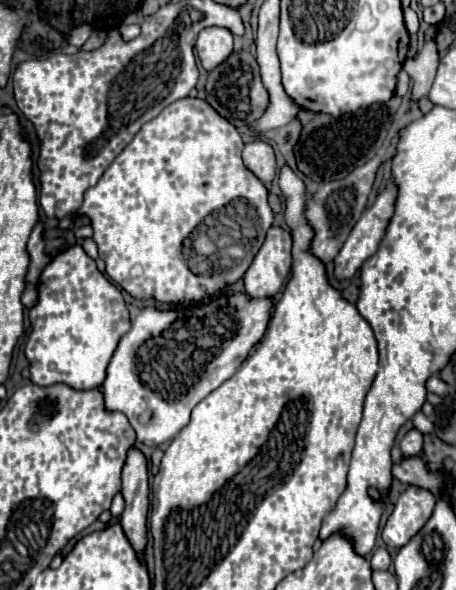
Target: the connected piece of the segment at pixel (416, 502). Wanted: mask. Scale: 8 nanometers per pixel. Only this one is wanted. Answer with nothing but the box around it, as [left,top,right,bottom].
[382,486,436,548]

